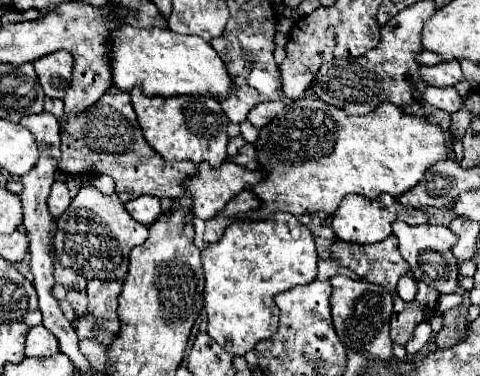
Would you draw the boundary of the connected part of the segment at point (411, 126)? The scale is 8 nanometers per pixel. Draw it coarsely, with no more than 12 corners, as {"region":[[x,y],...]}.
{"region":[[298,99],[256,139],[272,211],[402,195],[454,133]]}

